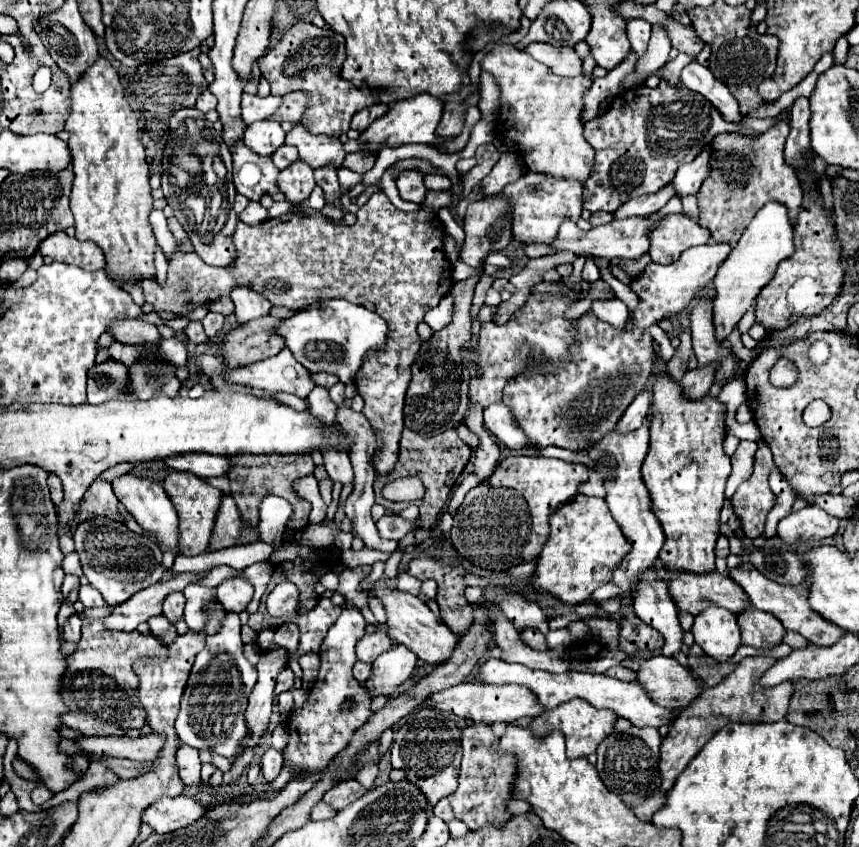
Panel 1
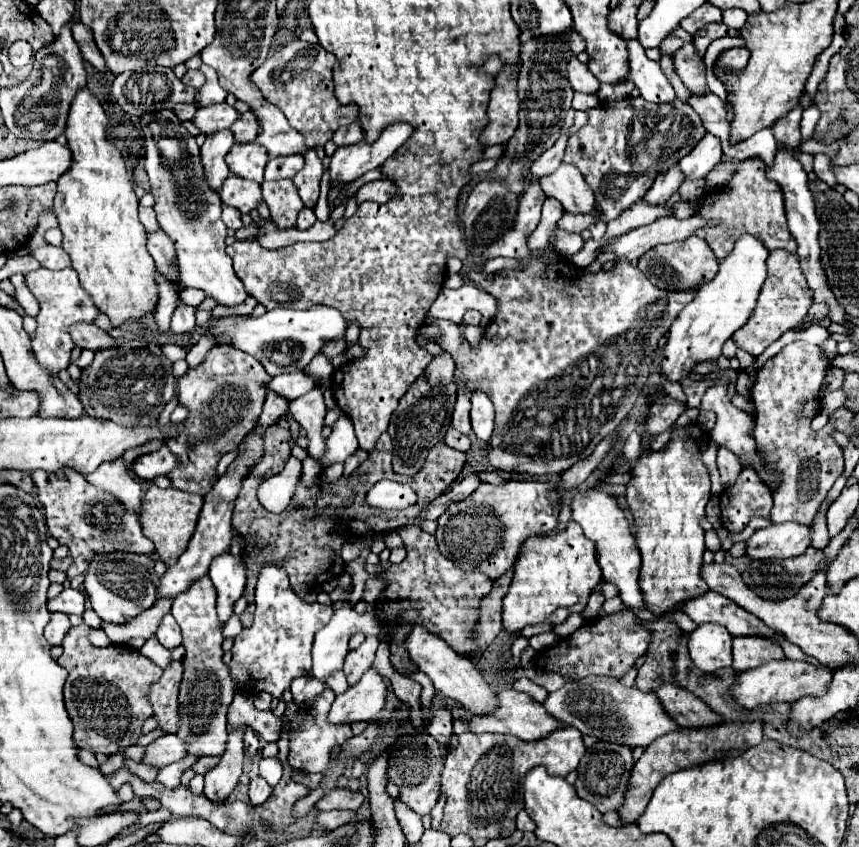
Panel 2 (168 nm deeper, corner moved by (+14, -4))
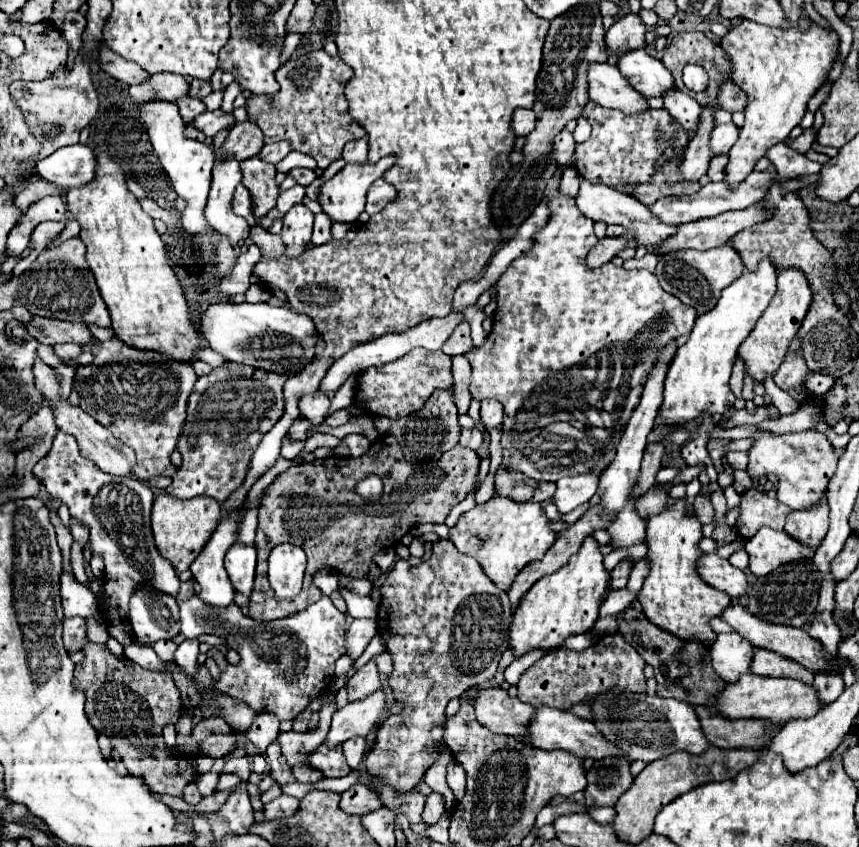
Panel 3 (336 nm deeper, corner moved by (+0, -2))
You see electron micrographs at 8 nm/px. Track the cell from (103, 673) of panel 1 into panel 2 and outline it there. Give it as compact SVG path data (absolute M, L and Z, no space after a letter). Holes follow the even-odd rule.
M80 625L72 627L62 643L62 657L58 659L58 665L68 671L68 681L64 687L64 699L68 715L74 723L74 741L80 749L100 751L104 755L116 755L124 751L130 745L136 745L142 735L142 725L148 717L152 717L152 705L148 701L150 687L162 677L162 669L142 657L138 651L124 647L124 645L108 645L108 647L94 647L88 641L90 627Z

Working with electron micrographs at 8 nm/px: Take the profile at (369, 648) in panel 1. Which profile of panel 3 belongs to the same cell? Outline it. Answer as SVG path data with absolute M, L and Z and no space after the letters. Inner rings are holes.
M370 659L362 669L358 669L348 681L348 701L358 701L368 697L380 685L376 661Z

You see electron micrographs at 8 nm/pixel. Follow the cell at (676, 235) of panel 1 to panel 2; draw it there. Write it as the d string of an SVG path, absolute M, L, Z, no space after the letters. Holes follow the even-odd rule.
M692 235L684 243L668 243L668 245L650 249L646 255L638 259L638 269L652 281L652 285L660 289L690 291L714 279L714 275L718 273L718 261L716 261L716 255L710 251L708 243Z

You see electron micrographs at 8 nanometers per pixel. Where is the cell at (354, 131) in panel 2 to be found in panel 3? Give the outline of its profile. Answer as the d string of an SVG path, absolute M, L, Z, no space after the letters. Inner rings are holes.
M358 139L358 141L348 141L344 147L344 159L346 163L364 163L368 157L368 141Z

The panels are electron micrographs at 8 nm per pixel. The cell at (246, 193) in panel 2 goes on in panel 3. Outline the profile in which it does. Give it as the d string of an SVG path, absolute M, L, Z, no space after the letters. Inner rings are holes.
M238 185L236 191L234 191L234 199L232 199L232 207L234 207L234 213L244 217L250 225L256 223L254 219L254 205L252 205L252 195L248 193L248 189L244 185Z

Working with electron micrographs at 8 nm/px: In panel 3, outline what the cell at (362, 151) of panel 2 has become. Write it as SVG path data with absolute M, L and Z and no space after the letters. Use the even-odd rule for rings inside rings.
M394 155L382 157L378 163L346 165L322 185L320 205L332 221L352 223L364 211L368 187L380 179L392 165Z

